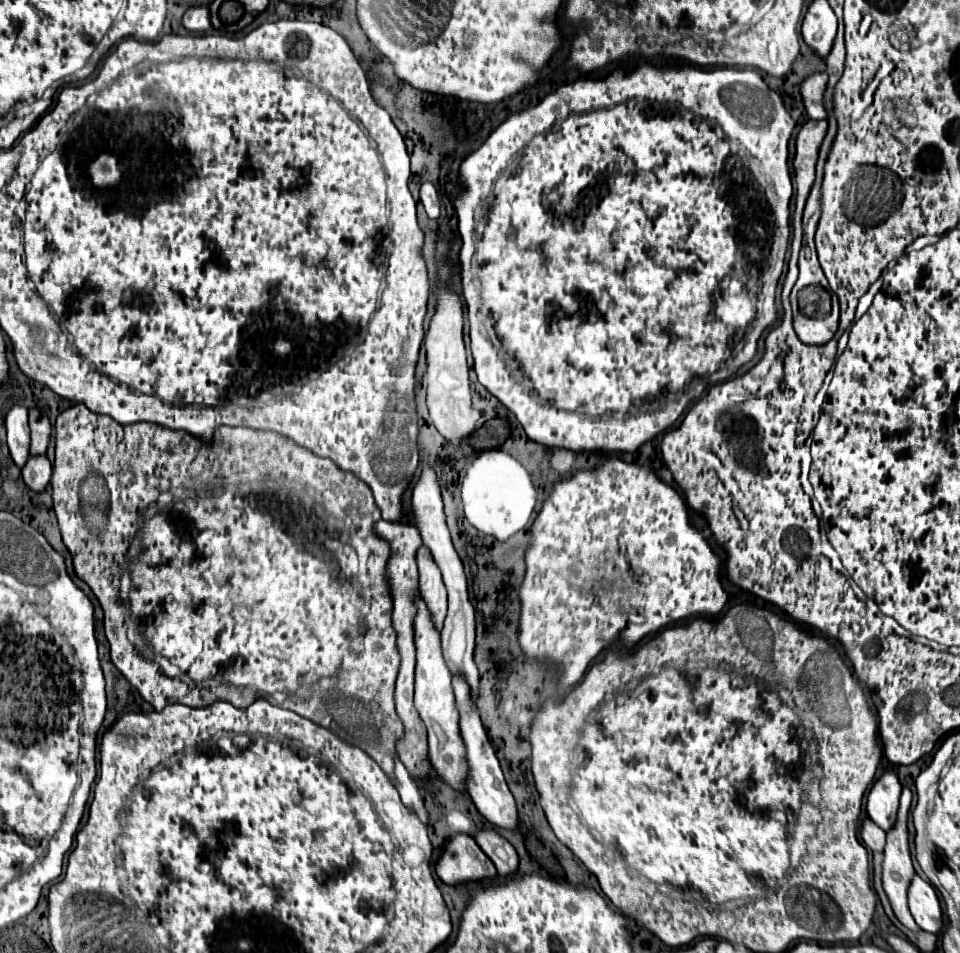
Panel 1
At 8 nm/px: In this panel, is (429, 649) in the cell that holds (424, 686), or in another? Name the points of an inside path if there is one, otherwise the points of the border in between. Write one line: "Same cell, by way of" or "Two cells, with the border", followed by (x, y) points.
Same cell, by way of (429, 682), (424, 660)

